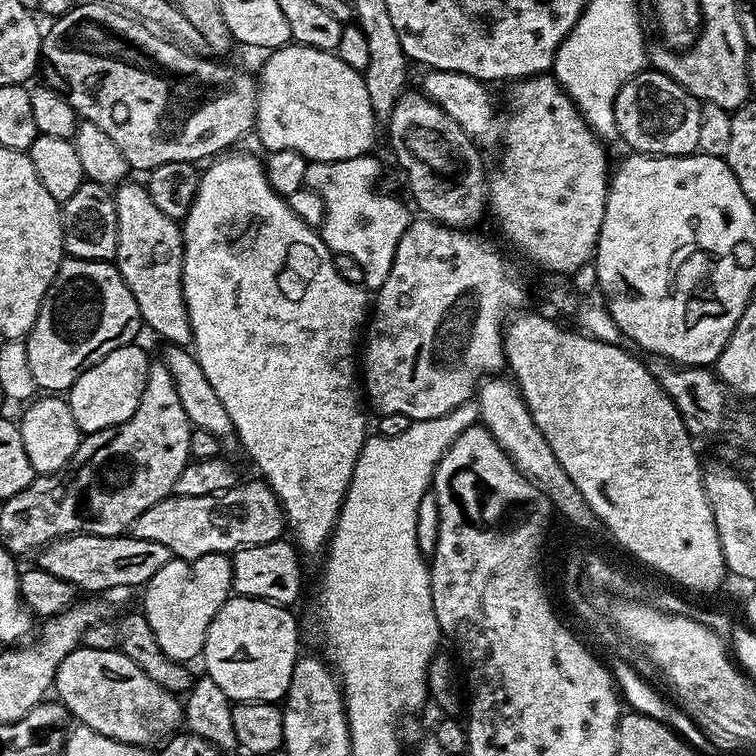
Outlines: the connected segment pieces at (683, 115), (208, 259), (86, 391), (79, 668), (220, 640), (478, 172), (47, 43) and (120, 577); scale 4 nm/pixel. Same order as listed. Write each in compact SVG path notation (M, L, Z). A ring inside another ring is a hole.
M645 70L630 78L616 99L616 131L636 154L650 156L690 156L698 149L701 101L691 96L674 78L655 70Z
M221 155L207 165L208 169L203 169L200 184L196 188L196 197L193 198L190 210L182 221L184 233L182 286L192 327L191 347L194 349L196 360L202 366L202 374L206 374L210 386L214 386L214 394L218 394L222 406L226 406L226 414L230 414L235 439L238 444L240 440L241 446L248 451L249 458L256 463L257 470L261 472L257 473L264 483L269 484L274 490L284 512L287 531L297 549L304 554L323 553L328 539L332 536L354 466L358 462L358 454L366 439L364 412L360 409L362 380L358 375L358 341L370 316L370 296L361 285L351 284L341 278L332 261L333 253L328 251L323 240L319 238L308 240L310 230L306 222L302 222L302 218L298 218L294 210L290 210L285 197L279 196L272 189L267 180L265 165L252 156L232 155Z
M133 342L118 346L118 350L110 350L102 362L90 366L68 389L66 399L70 414L74 414L74 422L81 433L91 434L116 428L129 420L134 410L138 410L138 402L142 402L142 390L146 390L150 363L150 357L138 345Z
M78 647L62 662L56 671L54 692L59 703L68 709L69 717L79 722L83 727L94 730L98 734L106 734L106 738L114 738L118 742L133 744L139 748L151 749L153 746L163 744L169 737L175 736L184 719L184 710L177 693L168 692L158 682L146 678L126 654L116 648L110 650L90 650Z
M233 595L214 614L202 653L203 671L222 686L228 699L283 701L288 695L290 678L301 655L300 632L296 620L283 604Z
M405 90L394 102L394 110L386 117L388 124L388 144L392 147L392 152L396 155L396 164L404 171L404 176L408 179L410 192L417 204L423 211L425 217L439 224L444 224L452 228L469 229L478 223L483 212L487 209L488 183L486 171L480 162L480 152L471 136L467 136L446 114L441 110L429 96L425 96L423 91Z
M77 3L75 8L62 13L61 16L55 17L51 21L52 25L46 28L40 41L40 55L42 57L42 72L45 72L47 79L51 81L56 89L68 99L70 106L74 106L77 117L80 120L89 120L94 122L105 134L110 134L110 139L114 141L114 146L126 158L129 169L144 168L151 170L162 166L166 162L201 162L209 158L219 157L227 153L231 144L236 144L243 138L247 132L251 133L256 126L256 100L258 80L255 75L251 76L248 72L243 72L240 68L231 68L228 64L219 64L216 58L196 55L181 47L176 40L153 30L147 23L133 18L128 12L121 10L119 7L107 8L104 4L84 4ZM202 64L200 68L194 70L178 70L184 66L196 66Z
M88 532L52 540L44 545L39 556L39 567L54 574L54 578L62 578L62 582L70 582L84 594L100 594L96 592L107 588L132 588L135 584L143 586L166 566L166 562L174 559L166 546L131 534L91 536Z

